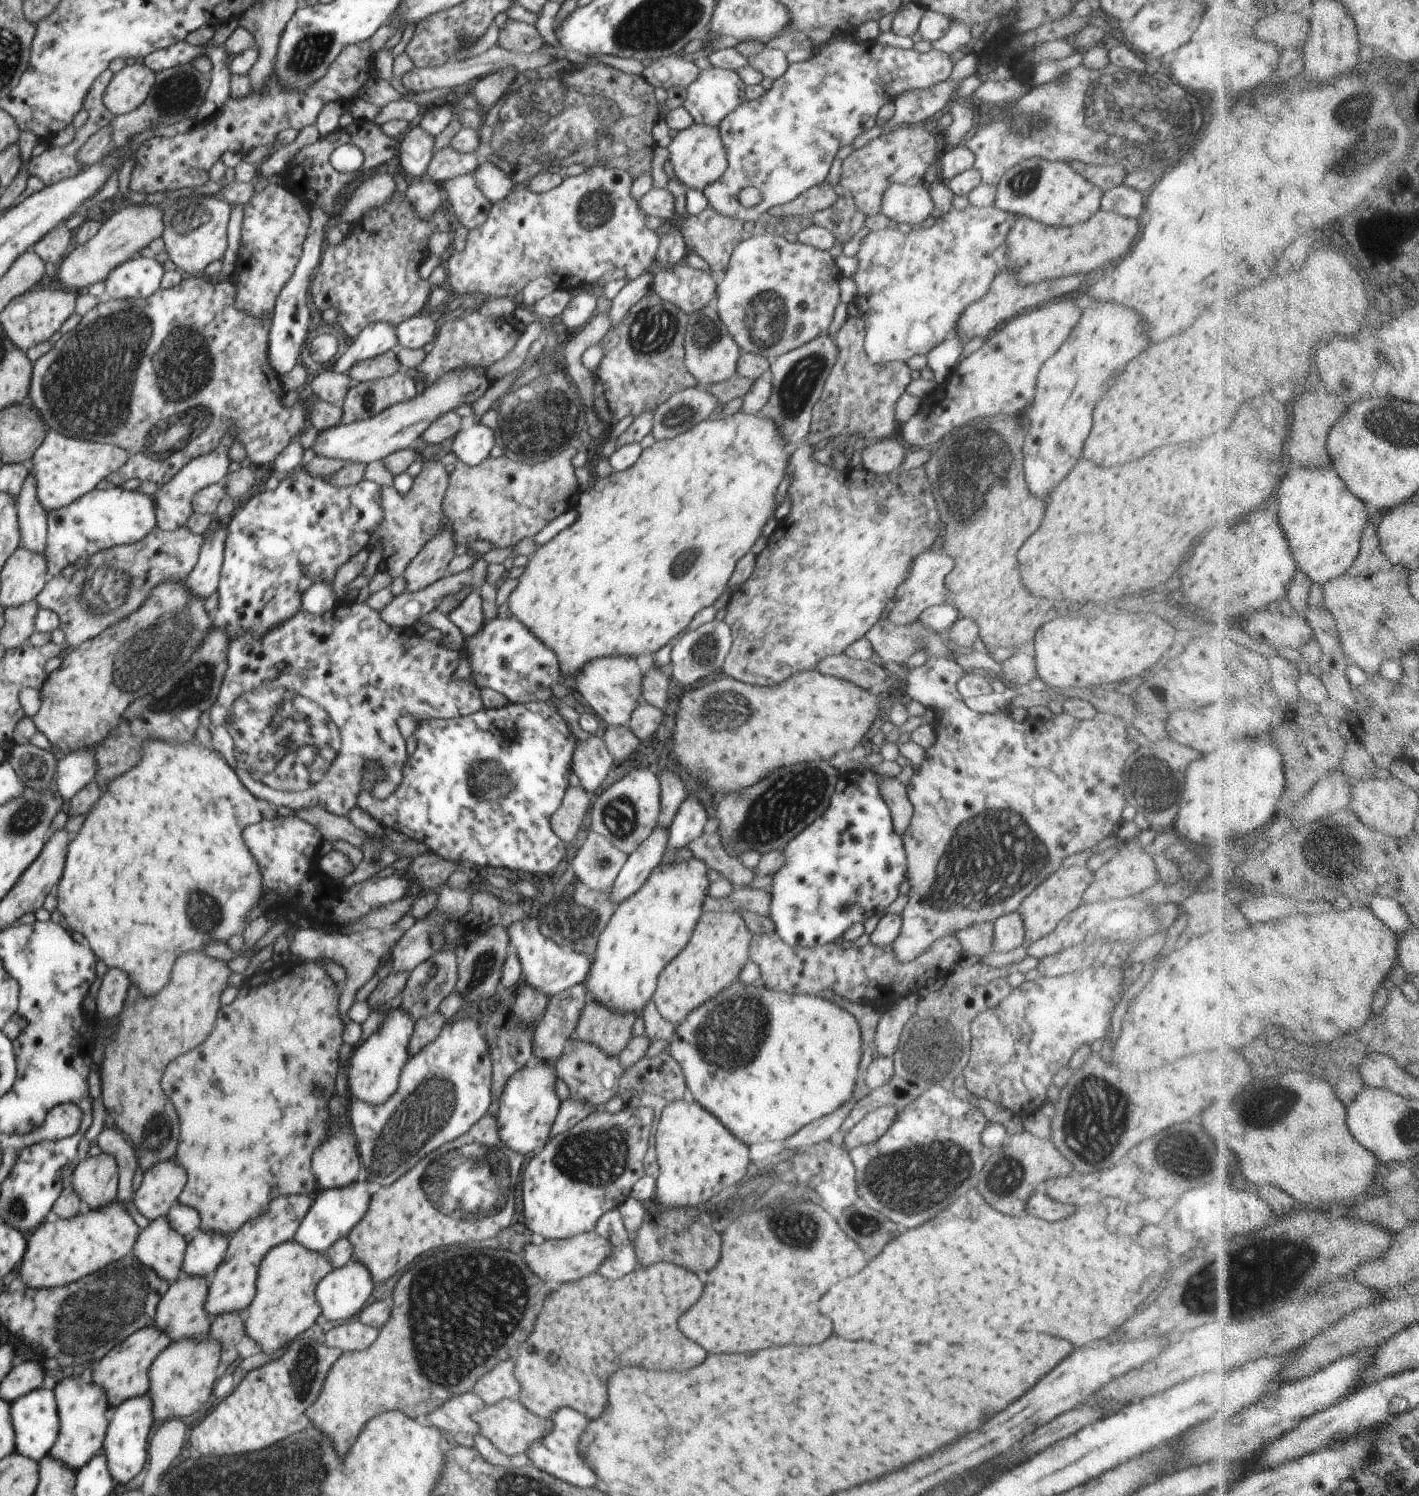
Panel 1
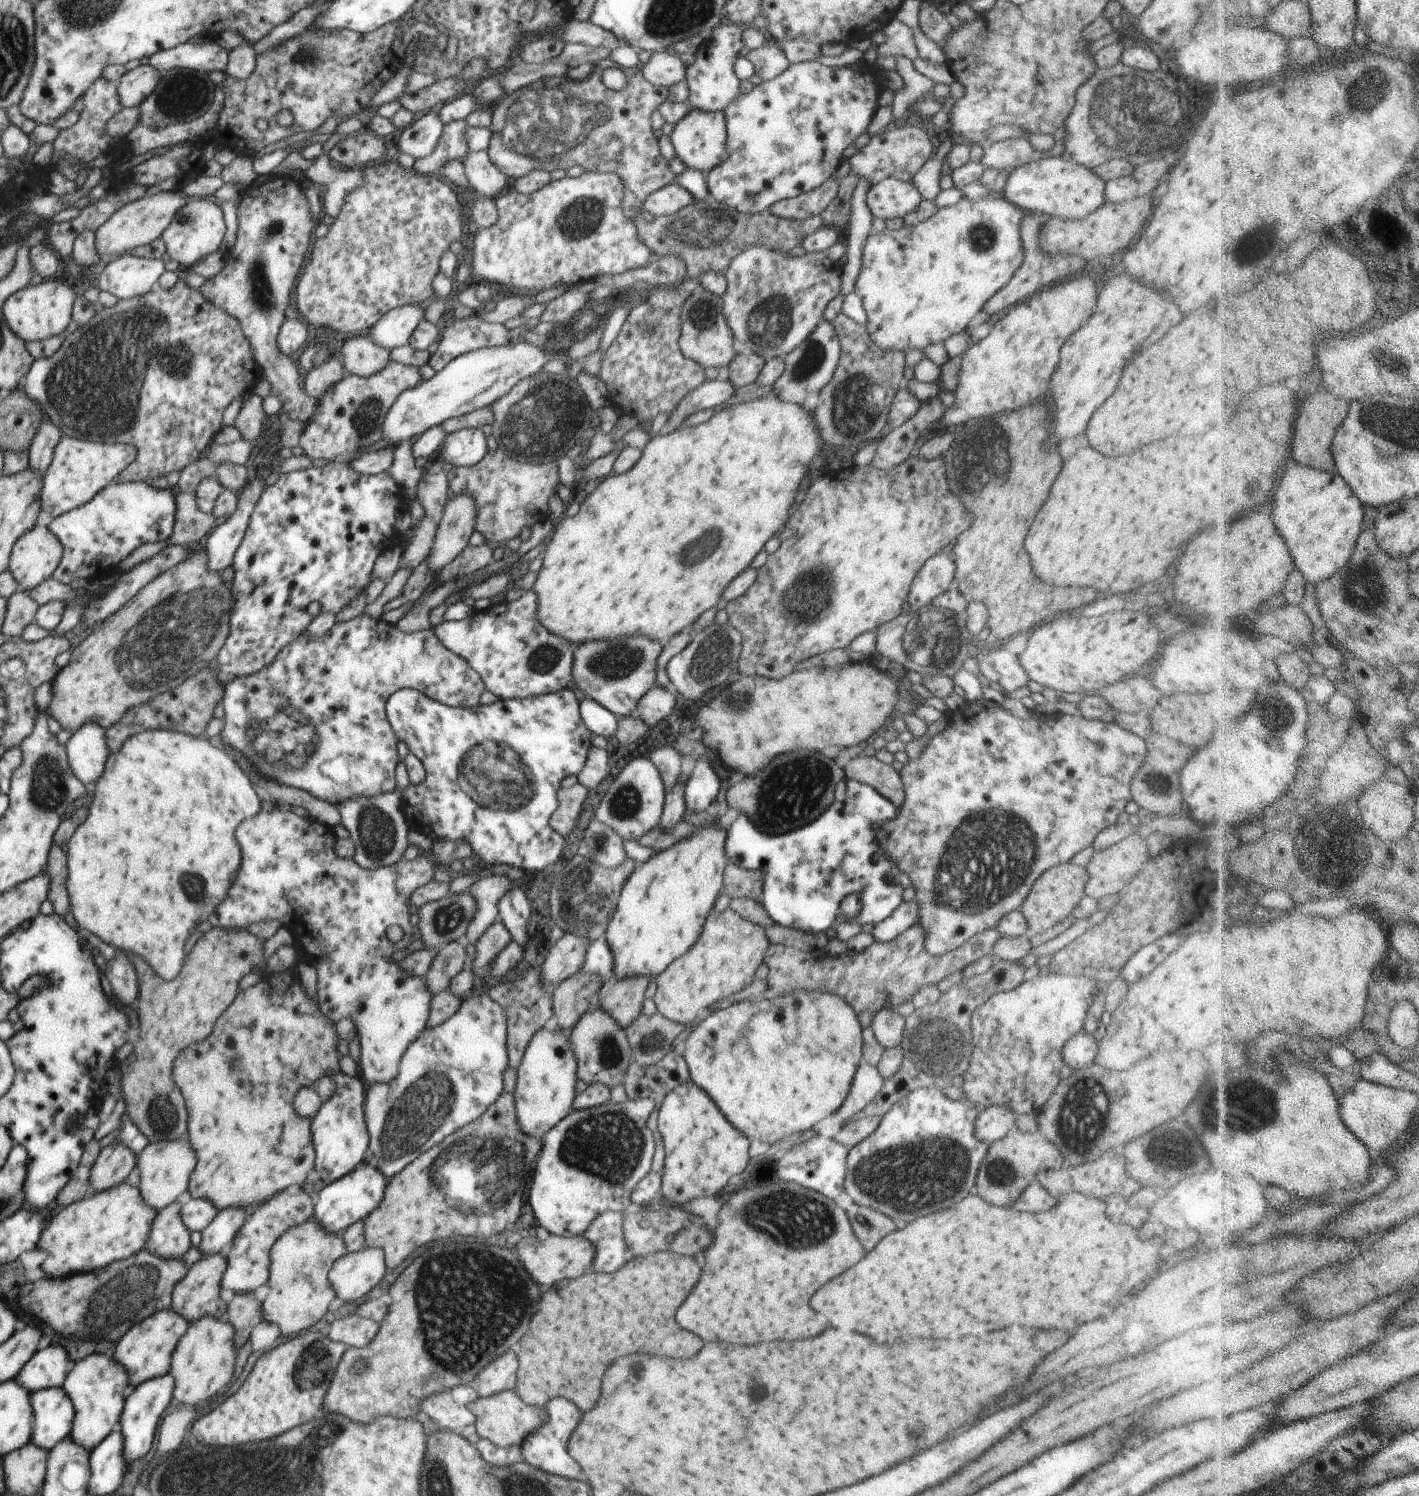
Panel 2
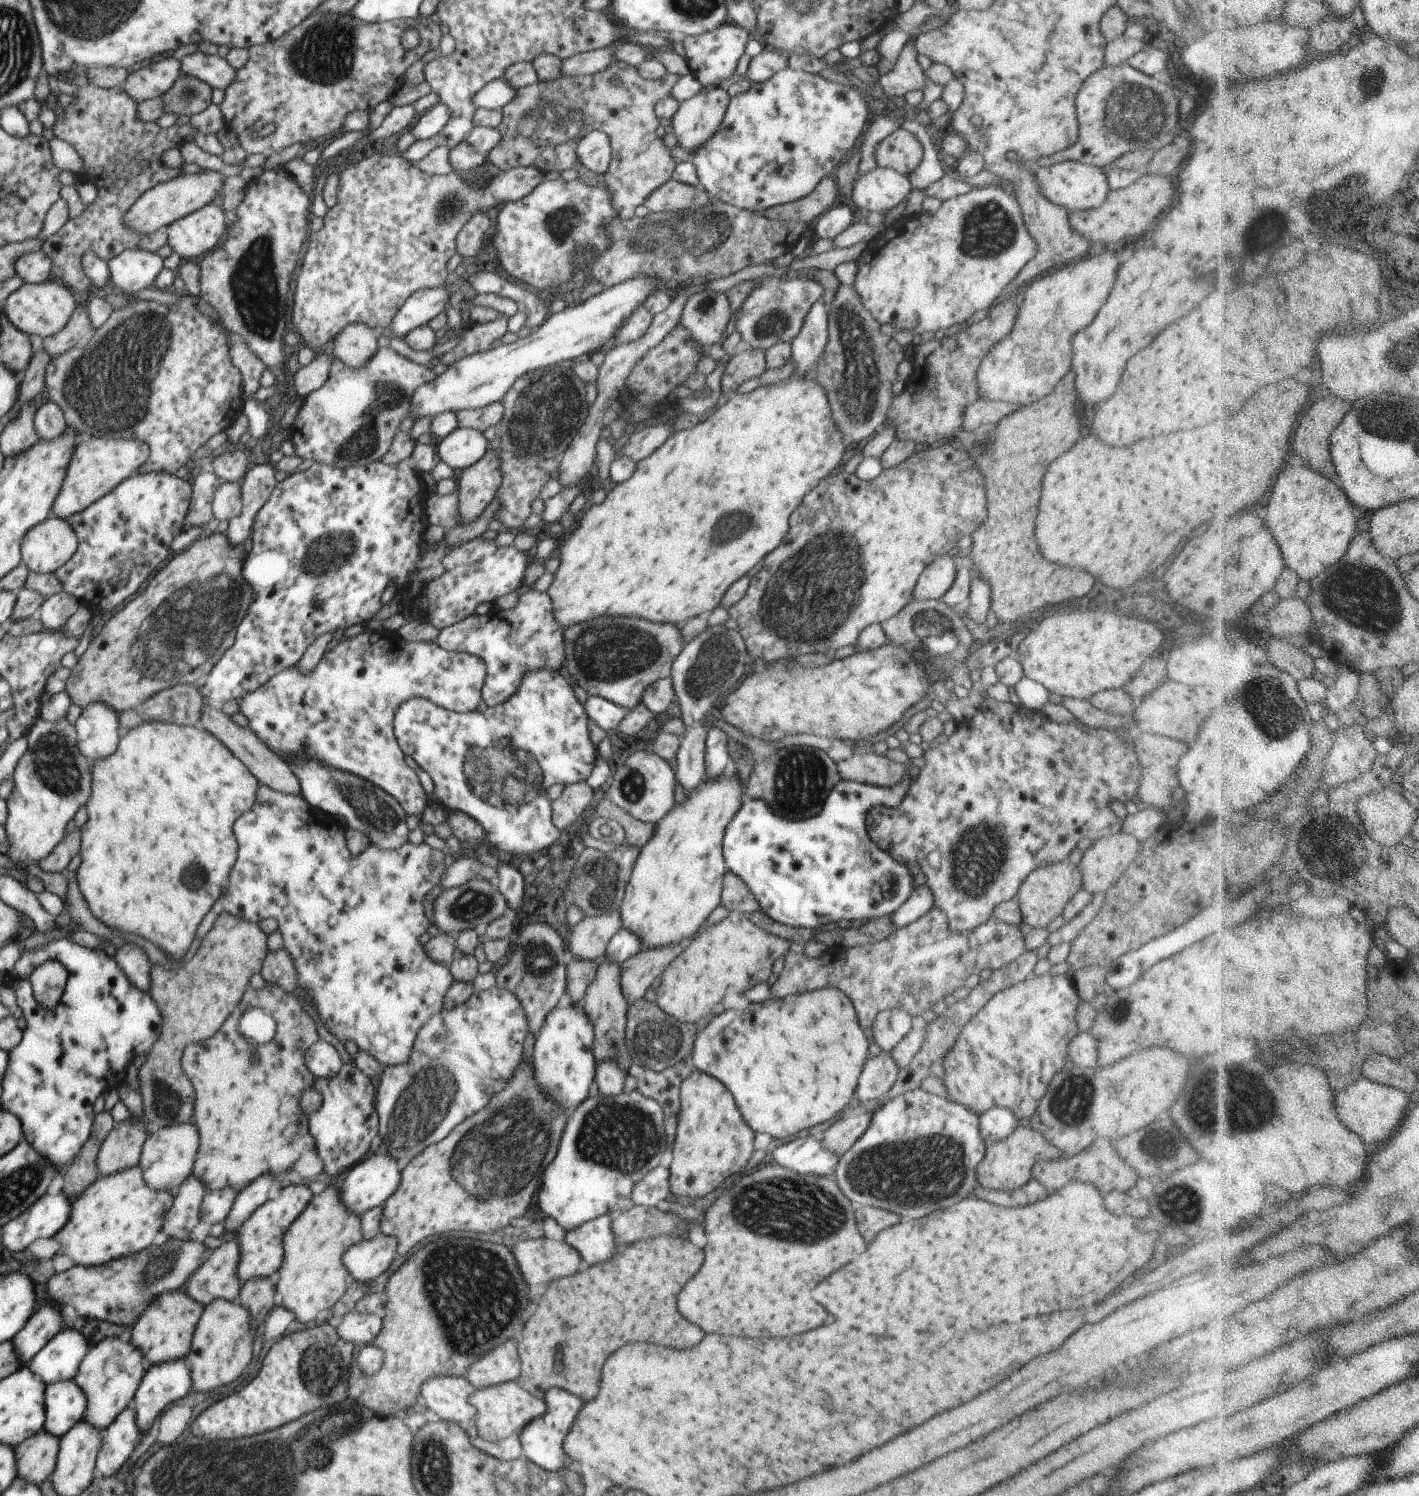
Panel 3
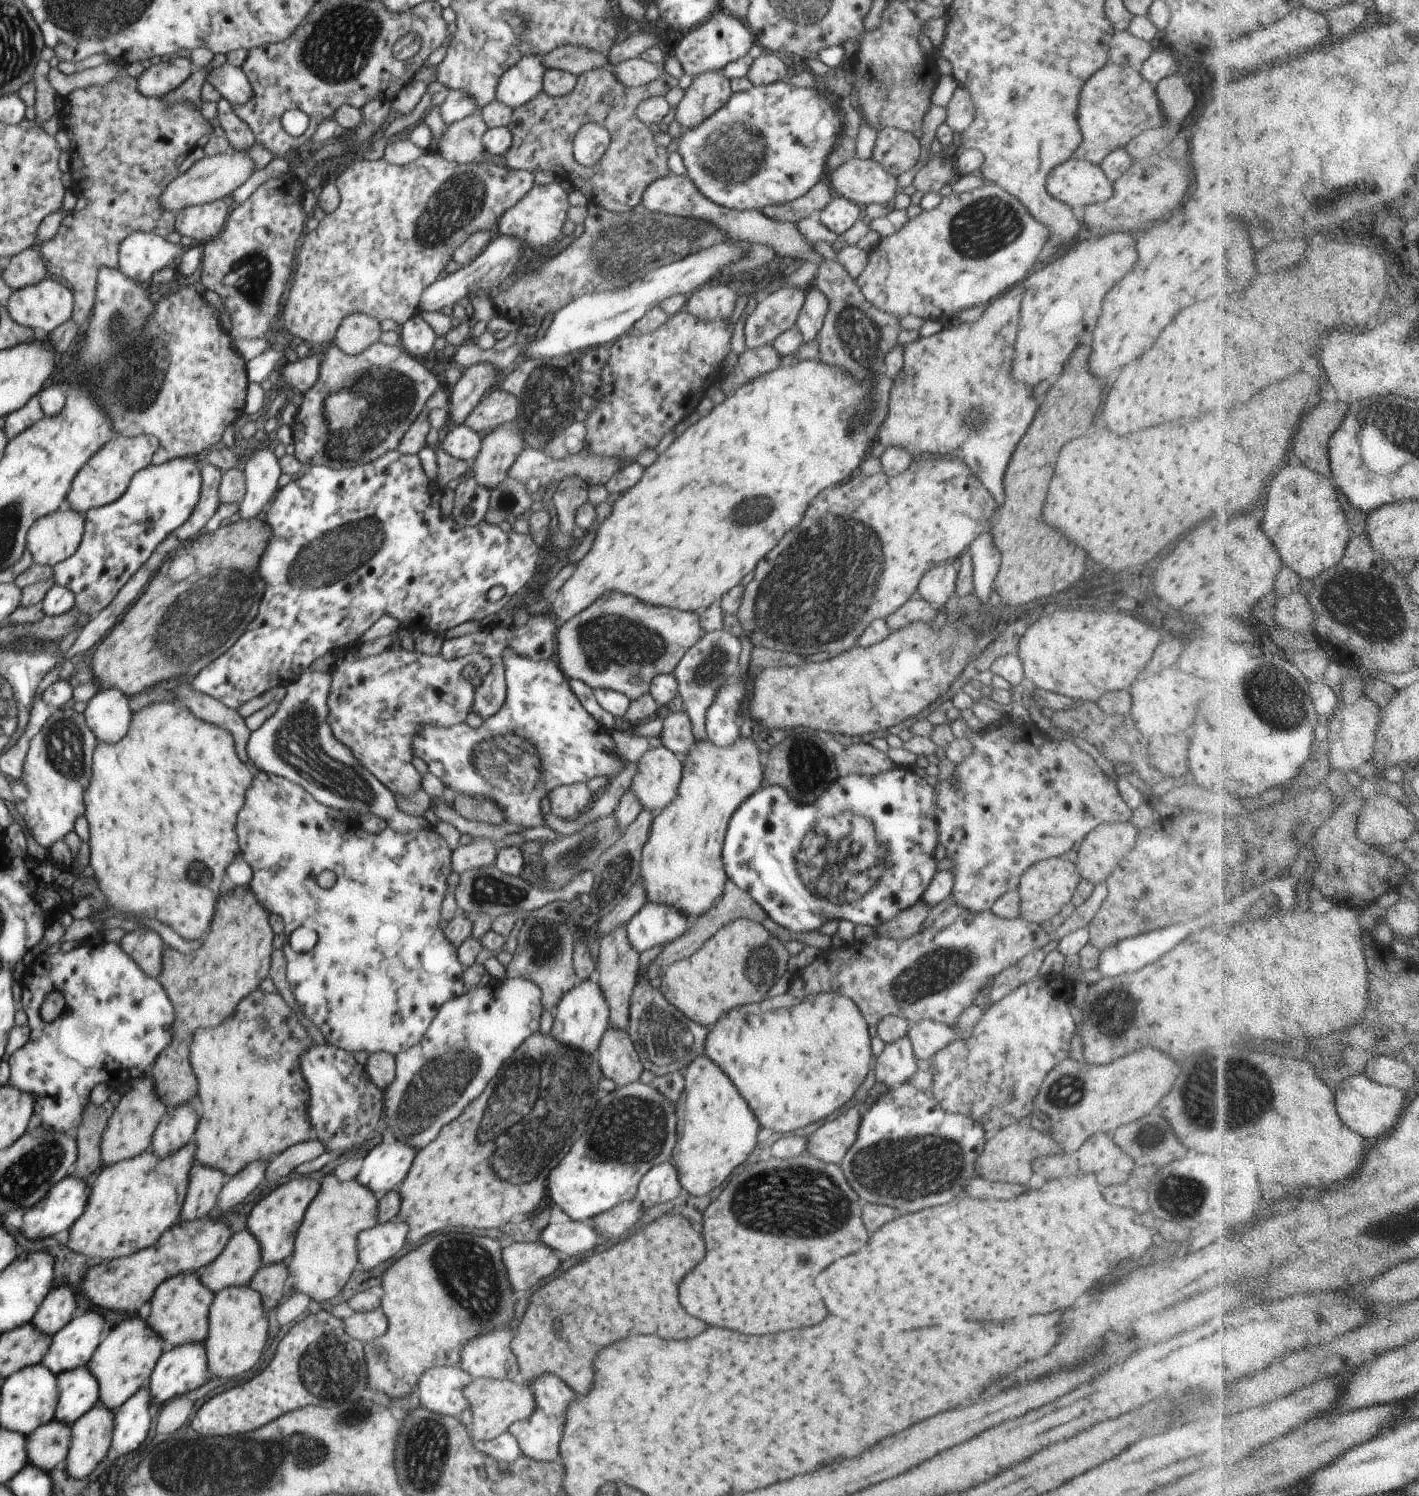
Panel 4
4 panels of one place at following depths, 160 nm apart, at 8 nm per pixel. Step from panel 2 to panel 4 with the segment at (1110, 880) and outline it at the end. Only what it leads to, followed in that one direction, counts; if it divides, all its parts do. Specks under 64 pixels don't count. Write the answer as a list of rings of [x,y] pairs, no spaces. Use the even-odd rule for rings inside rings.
[[[1130,821],[1099,824],[1082,840],[1075,865],[1082,879],[1104,882],[1134,846],[1139,829]]]

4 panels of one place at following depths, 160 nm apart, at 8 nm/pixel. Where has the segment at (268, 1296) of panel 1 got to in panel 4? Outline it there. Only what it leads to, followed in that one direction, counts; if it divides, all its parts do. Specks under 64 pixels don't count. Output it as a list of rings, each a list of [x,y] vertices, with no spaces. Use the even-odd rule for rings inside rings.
[[[330,1169],[326,1170],[320,1177],[322,1179],[320,1190],[318,1191],[316,1198],[308,1205],[307,1211],[304,1213],[303,1221],[300,1223],[300,1228],[297,1230],[295,1236],[295,1247],[293,1250],[294,1256],[292,1256],[292,1262],[290,1262],[289,1266],[287,1266],[289,1268],[289,1274],[294,1276],[293,1287],[295,1288],[295,1291],[309,1294],[313,1306],[319,1304],[320,1302],[324,1303],[324,1301],[328,1299],[332,1300],[334,1296],[343,1290],[344,1285],[348,1282],[350,1276],[352,1276],[352,1272],[354,1272],[354,1269],[358,1268],[360,1264],[357,1255],[357,1236],[359,1235],[359,1232],[364,1229],[372,1228],[379,1223],[379,1210],[377,1209],[377,1206],[379,1205],[380,1199],[377,1199],[377,1196],[367,1186],[364,1186],[358,1179],[355,1178],[348,1181],[340,1181]]]

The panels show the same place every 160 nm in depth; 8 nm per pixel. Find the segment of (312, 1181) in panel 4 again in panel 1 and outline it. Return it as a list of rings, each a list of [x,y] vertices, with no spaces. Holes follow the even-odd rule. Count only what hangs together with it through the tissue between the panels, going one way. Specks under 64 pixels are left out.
[[[288,1194],[276,1197],[269,1202],[260,1216],[247,1221],[237,1232],[229,1236],[224,1260],[218,1265],[209,1282],[205,1300],[205,1309],[209,1312],[209,1316],[215,1318],[219,1314],[240,1312],[252,1302],[257,1293],[256,1281],[260,1261],[271,1248],[293,1240],[312,1203],[313,1199],[308,1195]]]

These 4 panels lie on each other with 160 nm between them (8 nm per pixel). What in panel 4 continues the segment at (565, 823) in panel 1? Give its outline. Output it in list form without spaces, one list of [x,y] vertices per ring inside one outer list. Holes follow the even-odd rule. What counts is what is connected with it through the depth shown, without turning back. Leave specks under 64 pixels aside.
[[[572,783],[553,788],[548,798],[554,816],[575,820],[591,805],[592,791],[587,783]]]

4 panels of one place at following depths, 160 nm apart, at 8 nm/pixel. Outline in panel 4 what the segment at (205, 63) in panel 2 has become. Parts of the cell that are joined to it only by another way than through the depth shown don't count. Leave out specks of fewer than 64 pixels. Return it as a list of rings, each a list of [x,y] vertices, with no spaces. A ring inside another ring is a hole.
[[[227,62],[215,68],[207,76],[207,81],[233,105],[246,104],[253,97],[252,85],[242,68],[236,68]]]

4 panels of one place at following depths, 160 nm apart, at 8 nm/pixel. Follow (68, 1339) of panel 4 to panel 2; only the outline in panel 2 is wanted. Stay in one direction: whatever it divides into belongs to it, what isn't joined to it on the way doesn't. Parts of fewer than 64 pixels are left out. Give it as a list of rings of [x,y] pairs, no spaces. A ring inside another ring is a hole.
[[[48,1345],[38,1349],[22,1367],[16,1380],[31,1393],[48,1388],[61,1387],[69,1373],[68,1354],[62,1346]]]

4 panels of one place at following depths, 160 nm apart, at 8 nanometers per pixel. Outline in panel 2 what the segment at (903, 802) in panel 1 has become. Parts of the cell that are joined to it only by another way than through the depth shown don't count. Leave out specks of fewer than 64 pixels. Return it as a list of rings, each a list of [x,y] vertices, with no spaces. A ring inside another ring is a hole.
[[[860,753],[843,767],[843,771],[846,779],[875,788],[884,798],[891,800],[896,808],[901,808],[905,792],[899,771],[892,765],[876,759],[875,756]]]

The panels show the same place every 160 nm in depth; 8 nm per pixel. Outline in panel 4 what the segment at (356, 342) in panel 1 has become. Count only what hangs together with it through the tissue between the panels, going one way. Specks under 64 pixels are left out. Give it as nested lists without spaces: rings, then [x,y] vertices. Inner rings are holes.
[[[500,235],[495,240],[491,240],[473,263],[449,273],[443,280],[434,281],[424,289],[420,297],[418,314],[423,311],[439,311],[444,306],[464,302],[471,296],[475,296],[477,290],[486,292],[497,290],[502,280],[508,278],[508,275],[514,271],[516,264],[524,256],[525,250],[527,250],[525,244],[514,235]]]

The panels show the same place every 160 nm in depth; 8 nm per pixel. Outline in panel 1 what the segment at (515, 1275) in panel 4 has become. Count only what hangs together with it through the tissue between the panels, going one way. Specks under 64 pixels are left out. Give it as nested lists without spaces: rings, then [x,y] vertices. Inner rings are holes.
[[[594,1231],[582,1233],[567,1239],[546,1239],[542,1244],[528,1243],[521,1252],[526,1256],[528,1268],[546,1282],[572,1282],[580,1280],[592,1272],[596,1272],[604,1260],[611,1253],[611,1242],[602,1238]]]

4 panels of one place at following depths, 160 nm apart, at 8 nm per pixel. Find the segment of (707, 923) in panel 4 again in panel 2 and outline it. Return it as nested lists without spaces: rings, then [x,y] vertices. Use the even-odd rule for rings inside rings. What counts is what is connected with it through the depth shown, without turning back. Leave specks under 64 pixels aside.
[[[728,863],[723,874],[722,892],[731,900],[737,898],[751,898],[760,900],[763,875],[759,870],[747,871],[737,864]],[[610,975],[604,979],[596,1004],[598,1004],[598,1007],[602,1007],[607,1013],[610,1013],[622,1028],[626,1028],[642,1013],[642,1003],[647,998],[645,992],[652,979],[654,978],[642,975],[637,977],[617,977],[616,975]]]

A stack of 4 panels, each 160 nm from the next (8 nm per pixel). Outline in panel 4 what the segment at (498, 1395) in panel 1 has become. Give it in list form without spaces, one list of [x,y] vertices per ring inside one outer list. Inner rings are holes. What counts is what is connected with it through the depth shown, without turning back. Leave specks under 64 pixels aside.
[[[508,1328],[475,1336],[462,1347],[459,1367],[474,1379],[521,1379],[519,1364],[511,1349],[512,1339]]]

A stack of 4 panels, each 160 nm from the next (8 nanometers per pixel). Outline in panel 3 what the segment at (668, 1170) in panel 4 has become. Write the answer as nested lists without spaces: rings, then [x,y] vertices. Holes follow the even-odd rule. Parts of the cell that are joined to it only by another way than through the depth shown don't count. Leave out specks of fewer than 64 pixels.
[[[658,1165],[648,1174],[645,1174],[635,1185],[631,1192],[631,1199],[634,1204],[645,1207],[656,1207],[662,1200],[670,1200],[669,1168]]]

